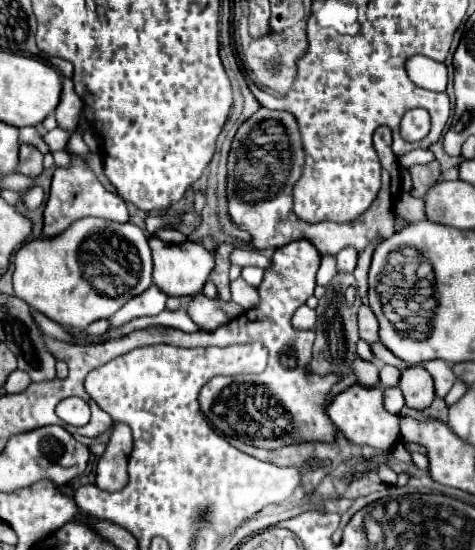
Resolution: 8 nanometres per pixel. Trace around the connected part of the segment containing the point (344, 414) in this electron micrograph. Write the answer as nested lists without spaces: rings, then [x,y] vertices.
[[[360,384],[348,388],[346,392],[338,394],[332,404],[327,406],[326,413],[335,426],[346,436],[350,444],[356,446],[370,446],[382,452],[388,452],[400,440],[400,418],[386,412],[382,404],[382,388],[364,388]]]

